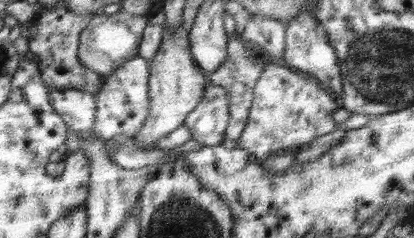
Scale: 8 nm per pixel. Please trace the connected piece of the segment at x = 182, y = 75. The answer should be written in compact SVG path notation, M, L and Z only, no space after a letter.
M183 26L173 33L169 33L168 29L164 28L161 48L150 62L149 113L143 121L143 127L133 136L134 142L137 142L136 148L143 152L157 150L155 142L183 125L189 112L203 98L203 92L209 81L207 76L201 72L201 68L195 64L195 60L191 58L191 50L188 46L190 46L188 33L183 32Z

